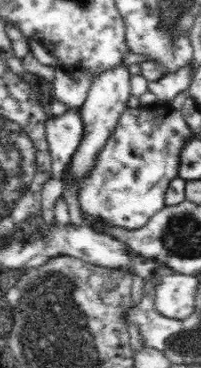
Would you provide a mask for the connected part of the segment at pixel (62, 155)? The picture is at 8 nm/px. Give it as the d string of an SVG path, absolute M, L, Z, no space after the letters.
M68 108L64 114L46 119L45 134L52 158L51 177L60 178L64 166L80 145L84 135L84 122L80 108Z

